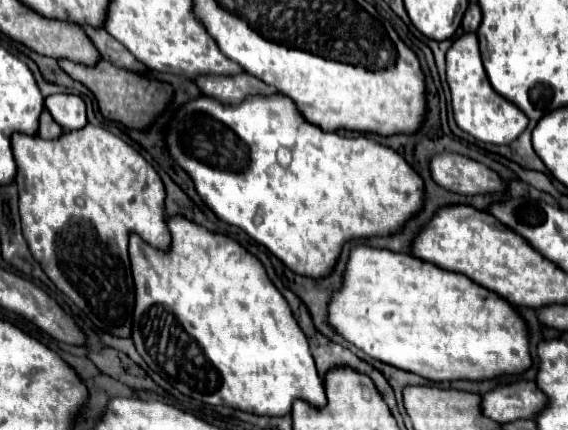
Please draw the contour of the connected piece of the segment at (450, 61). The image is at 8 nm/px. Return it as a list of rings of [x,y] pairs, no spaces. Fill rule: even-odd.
[[[465,33],[447,51],[447,85],[451,89],[451,99],[453,99],[453,115],[457,125],[473,135],[475,139],[483,143],[493,143],[493,145],[509,145],[513,143],[527,127],[529,119],[523,111],[519,111],[511,101],[495,93],[491,87],[481,55],[479,55],[479,45],[477,45],[477,35],[475,33]]]

